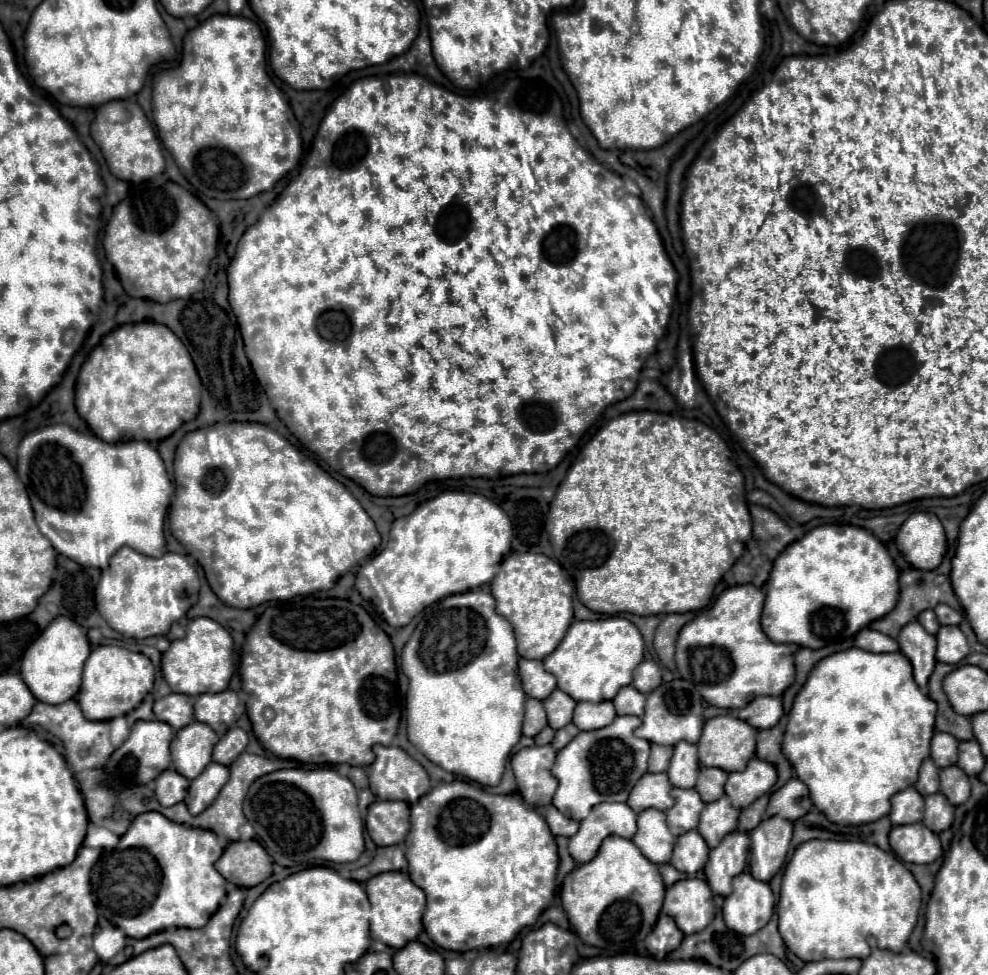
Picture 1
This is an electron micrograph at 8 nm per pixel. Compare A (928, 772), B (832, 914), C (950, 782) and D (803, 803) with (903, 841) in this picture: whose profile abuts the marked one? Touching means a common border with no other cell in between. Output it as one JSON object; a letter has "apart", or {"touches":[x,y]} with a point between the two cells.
{"A":"apart","B":{"touches":[898,857]},"C":"apart","D":"apart"}

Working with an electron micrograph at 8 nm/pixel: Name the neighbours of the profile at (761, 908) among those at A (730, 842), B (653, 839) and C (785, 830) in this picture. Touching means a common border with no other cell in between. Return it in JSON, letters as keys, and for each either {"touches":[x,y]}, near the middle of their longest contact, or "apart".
{"A":{"touches":[732,882]},"B":"apart","C":{"touches":[756,878]}}

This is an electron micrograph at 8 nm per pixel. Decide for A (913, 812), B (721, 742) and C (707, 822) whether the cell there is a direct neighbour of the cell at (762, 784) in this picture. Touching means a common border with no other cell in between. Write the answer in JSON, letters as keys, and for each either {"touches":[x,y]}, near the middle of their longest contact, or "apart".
{"A":"apart","B":{"touches":[743,767]},"C":{"touches":[731,802]}}

